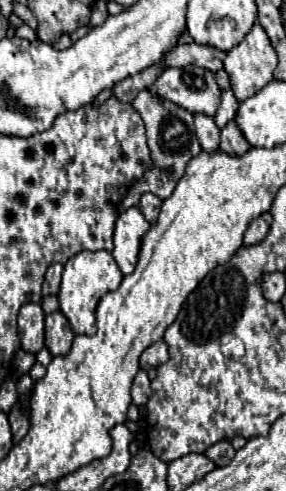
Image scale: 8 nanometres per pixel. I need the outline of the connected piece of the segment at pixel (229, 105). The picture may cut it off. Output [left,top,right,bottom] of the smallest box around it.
[213,89,239,127]

